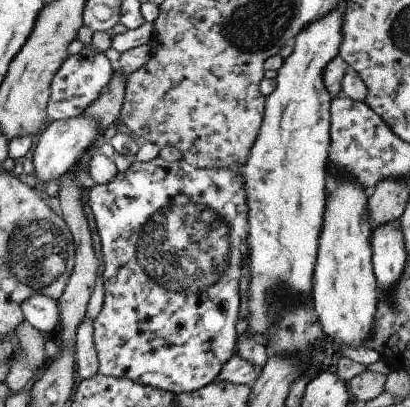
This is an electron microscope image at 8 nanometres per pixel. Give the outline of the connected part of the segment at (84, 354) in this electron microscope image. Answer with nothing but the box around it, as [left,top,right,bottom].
[73,316,98,380]

